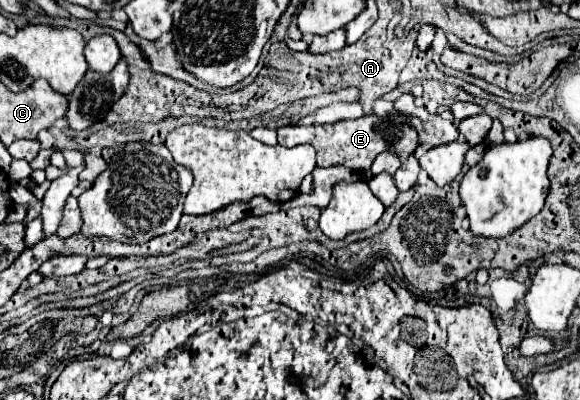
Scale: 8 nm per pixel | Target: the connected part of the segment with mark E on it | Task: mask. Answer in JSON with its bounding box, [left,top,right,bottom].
[277,113,417,171]

